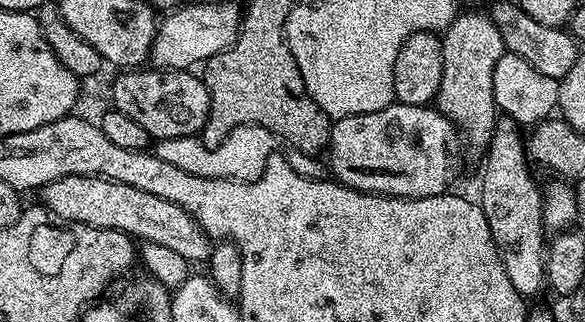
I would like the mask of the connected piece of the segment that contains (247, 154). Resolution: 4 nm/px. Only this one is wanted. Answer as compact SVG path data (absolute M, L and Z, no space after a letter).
M236 127L222 141L222 145L208 147L196 137L178 137L177 139L161 139L155 144L154 154L165 163L174 165L191 175L203 179L232 179L241 183L252 183L262 177L262 169L266 169L266 161L277 154L278 140L270 129L265 127Z

